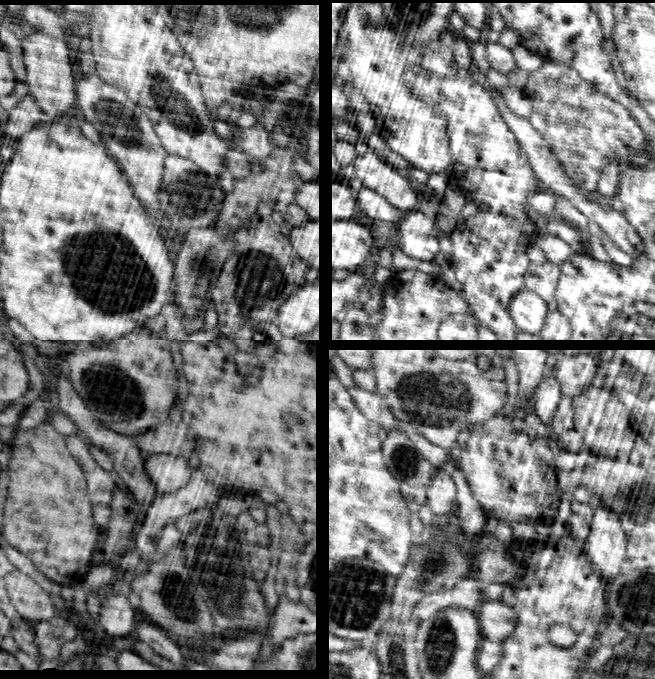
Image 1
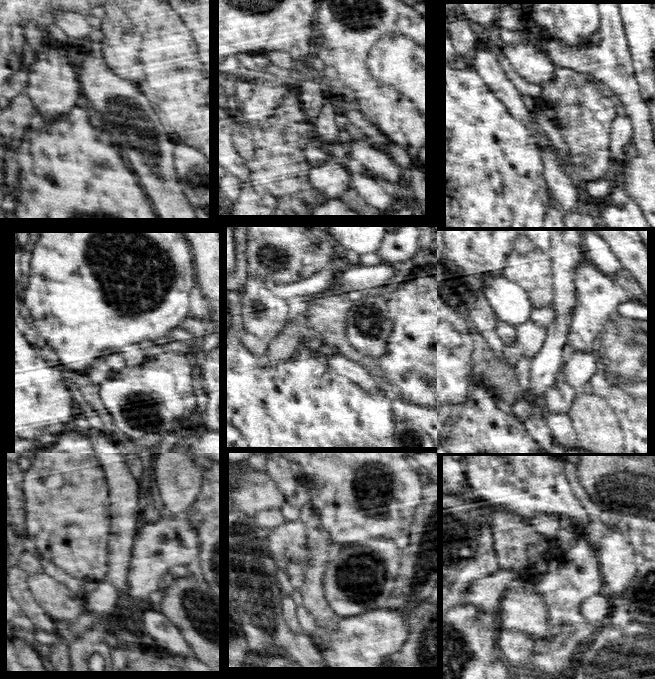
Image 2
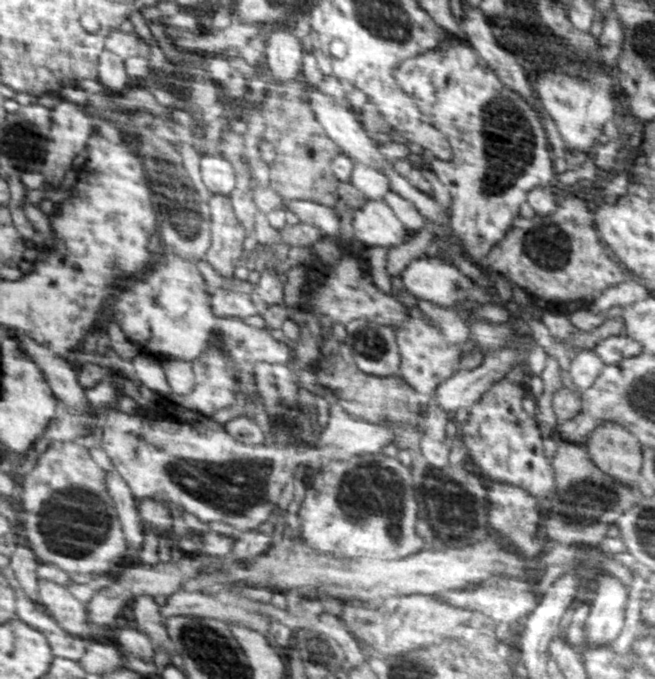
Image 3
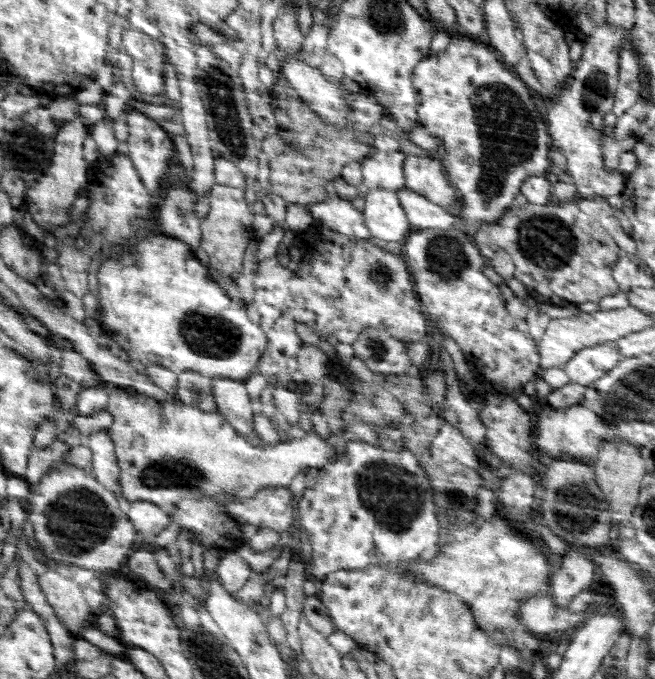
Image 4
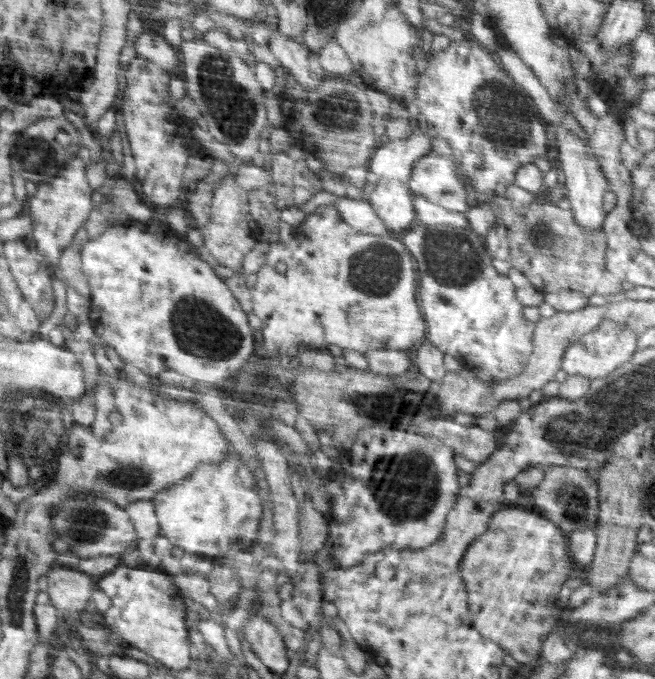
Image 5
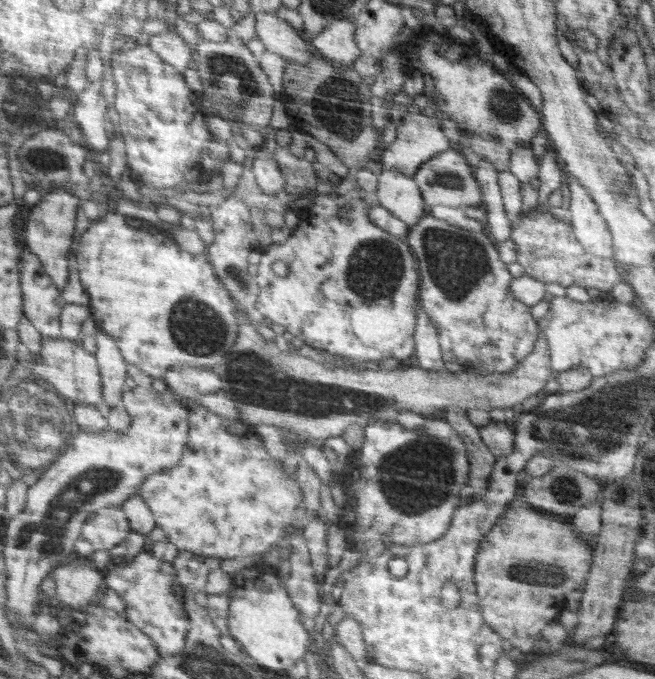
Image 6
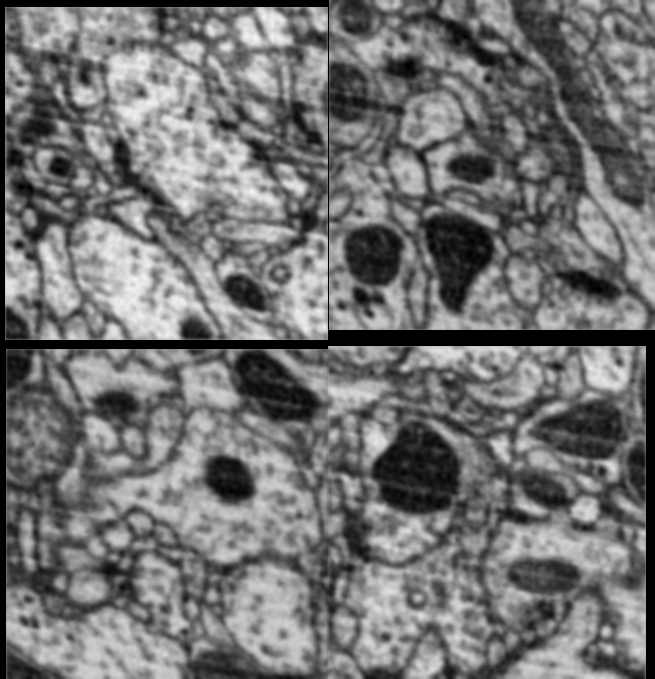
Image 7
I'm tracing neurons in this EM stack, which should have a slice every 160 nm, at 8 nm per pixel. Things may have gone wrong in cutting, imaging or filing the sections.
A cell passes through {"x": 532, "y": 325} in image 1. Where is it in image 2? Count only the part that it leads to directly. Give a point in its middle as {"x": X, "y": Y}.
{"x": 510, "y": 303}

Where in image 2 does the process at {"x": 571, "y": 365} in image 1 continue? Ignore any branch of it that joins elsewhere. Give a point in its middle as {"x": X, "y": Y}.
{"x": 581, "y": 366}

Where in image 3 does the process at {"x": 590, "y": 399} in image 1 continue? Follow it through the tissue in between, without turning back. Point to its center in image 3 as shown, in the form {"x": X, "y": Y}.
{"x": 612, "y": 448}

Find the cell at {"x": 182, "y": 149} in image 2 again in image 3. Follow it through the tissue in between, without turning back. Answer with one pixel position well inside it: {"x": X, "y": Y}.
{"x": 220, "y": 175}

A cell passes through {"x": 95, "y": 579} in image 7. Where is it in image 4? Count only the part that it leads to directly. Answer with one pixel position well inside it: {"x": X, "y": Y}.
{"x": 65, "y": 596}

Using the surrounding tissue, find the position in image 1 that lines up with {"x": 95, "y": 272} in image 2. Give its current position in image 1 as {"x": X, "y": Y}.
{"x": 72, "y": 270}

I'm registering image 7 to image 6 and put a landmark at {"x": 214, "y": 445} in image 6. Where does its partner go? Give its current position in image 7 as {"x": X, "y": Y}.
{"x": 220, "y": 454}

